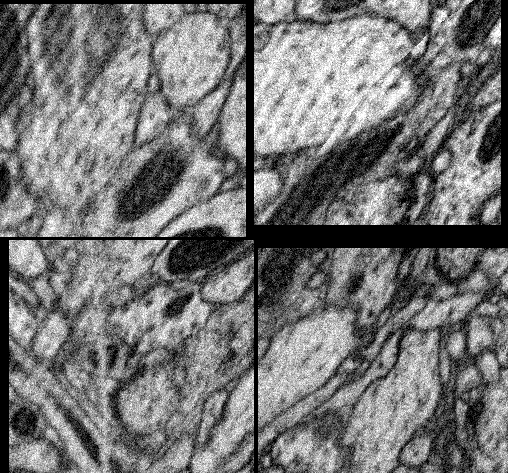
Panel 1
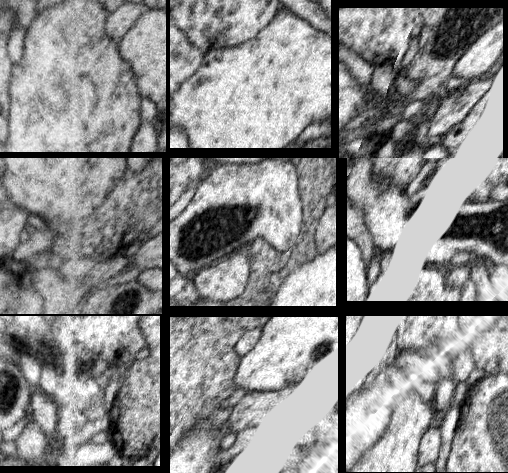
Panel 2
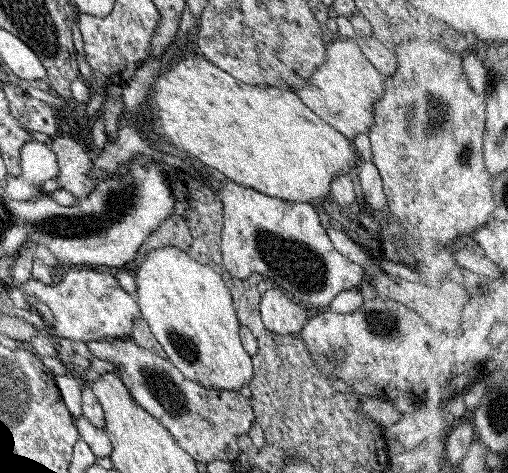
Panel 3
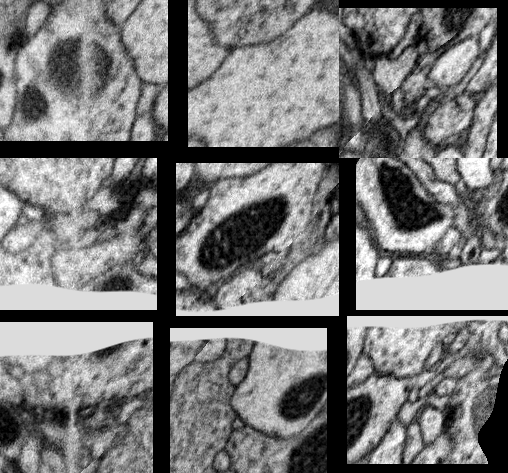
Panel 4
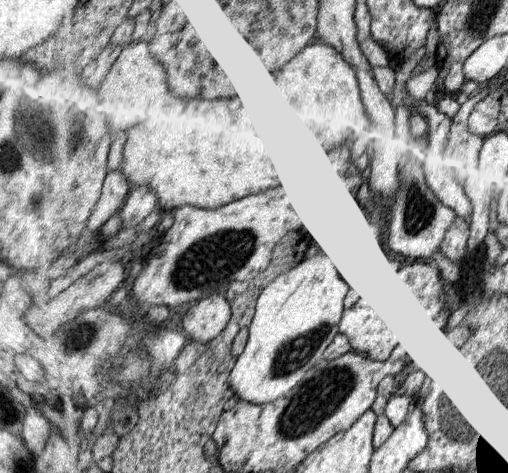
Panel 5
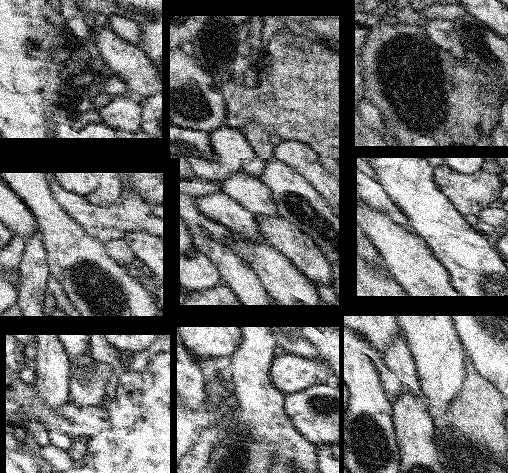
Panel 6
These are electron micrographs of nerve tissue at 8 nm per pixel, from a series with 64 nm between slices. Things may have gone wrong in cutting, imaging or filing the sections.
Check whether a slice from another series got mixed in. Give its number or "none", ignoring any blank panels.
6

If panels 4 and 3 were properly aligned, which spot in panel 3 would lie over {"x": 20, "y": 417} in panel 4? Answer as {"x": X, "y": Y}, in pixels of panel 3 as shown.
{"x": 485, "y": 395}

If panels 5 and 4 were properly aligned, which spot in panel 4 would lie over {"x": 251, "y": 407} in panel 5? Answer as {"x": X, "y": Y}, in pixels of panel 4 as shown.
{"x": 255, "y": 437}

